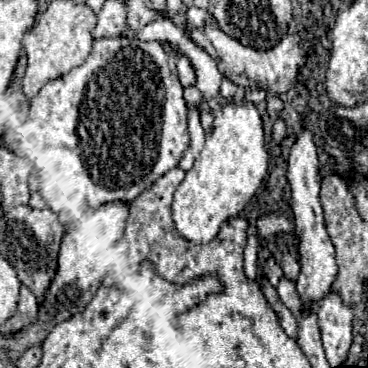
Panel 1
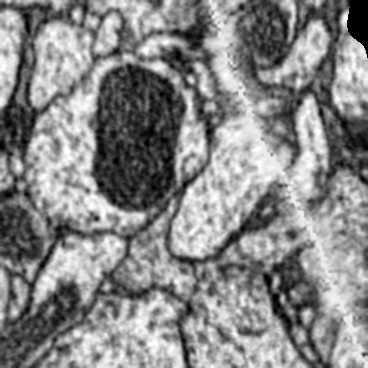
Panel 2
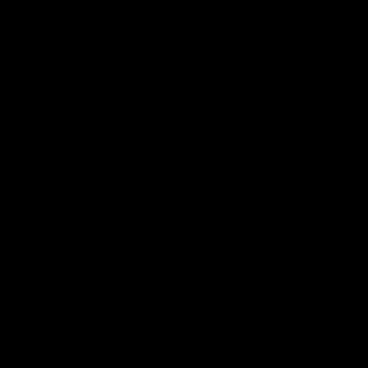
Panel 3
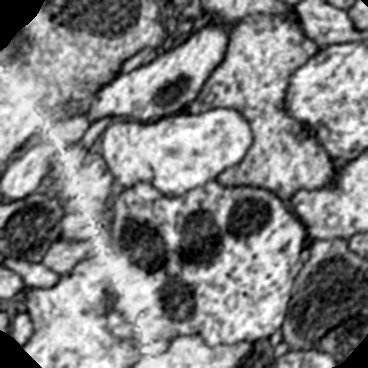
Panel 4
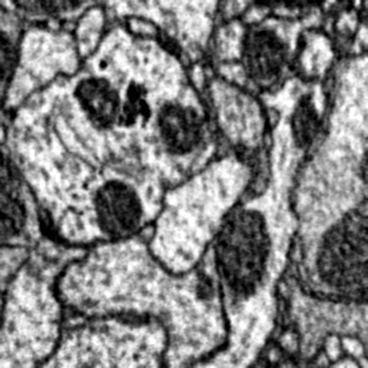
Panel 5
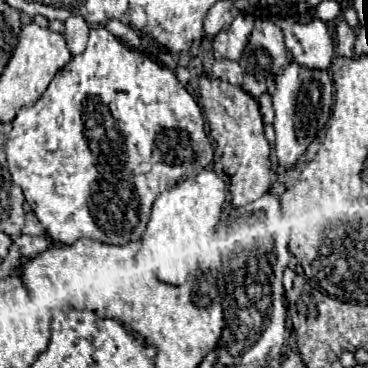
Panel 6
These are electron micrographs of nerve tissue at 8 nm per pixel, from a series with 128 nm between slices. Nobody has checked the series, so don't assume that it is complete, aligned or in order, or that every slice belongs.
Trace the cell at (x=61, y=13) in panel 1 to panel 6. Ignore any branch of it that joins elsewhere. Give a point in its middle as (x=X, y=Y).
(x=40, y=55)

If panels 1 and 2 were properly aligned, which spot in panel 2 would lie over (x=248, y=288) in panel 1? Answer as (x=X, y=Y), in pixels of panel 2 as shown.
(x=253, y=302)

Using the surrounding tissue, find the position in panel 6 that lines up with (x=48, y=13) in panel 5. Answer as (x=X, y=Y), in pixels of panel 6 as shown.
(x=48, y=11)

